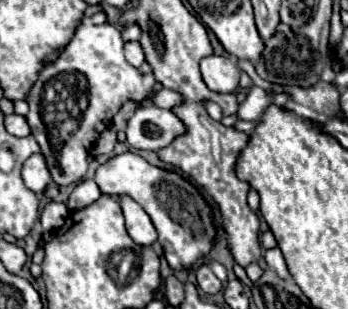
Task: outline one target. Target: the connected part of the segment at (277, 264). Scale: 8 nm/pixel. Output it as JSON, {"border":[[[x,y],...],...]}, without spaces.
{"border":[[[277,247],[265,251],[265,261],[267,261],[267,265],[269,265],[281,279],[289,279],[289,277],[291,277],[289,271],[287,271],[287,267],[285,267],[285,259],[283,259],[283,255],[281,255],[281,251],[279,251]]]}

